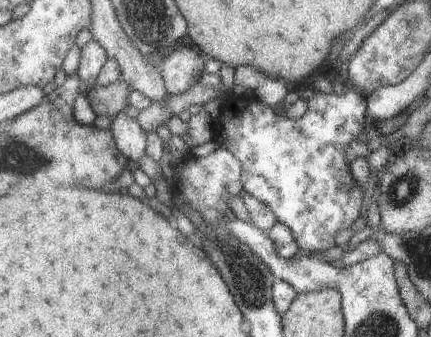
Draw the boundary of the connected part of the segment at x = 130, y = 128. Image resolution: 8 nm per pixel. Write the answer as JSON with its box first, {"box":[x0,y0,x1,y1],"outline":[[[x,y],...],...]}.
{"box":[108,111,146,161],"outline":[[[120,111],[110,120],[108,128],[117,151],[127,155],[130,161],[135,161],[138,154],[144,153],[146,133],[135,124],[133,117],[128,118]]]}

